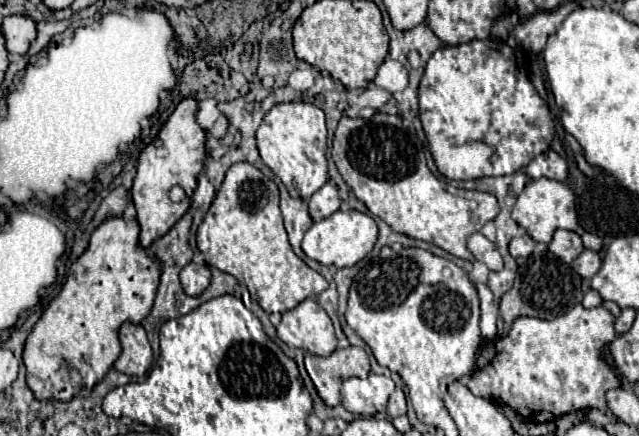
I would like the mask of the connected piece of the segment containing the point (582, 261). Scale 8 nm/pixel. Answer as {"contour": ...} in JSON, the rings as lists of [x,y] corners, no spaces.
{"contour":[[[586,249],[574,263],[572,263],[572,269],[574,273],[578,273],[582,279],[592,279],[602,267],[602,259],[600,259],[600,253],[596,251],[590,251]]]}

